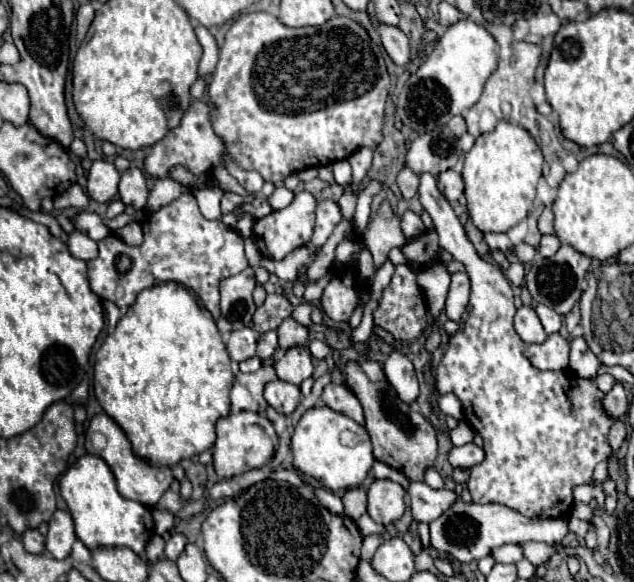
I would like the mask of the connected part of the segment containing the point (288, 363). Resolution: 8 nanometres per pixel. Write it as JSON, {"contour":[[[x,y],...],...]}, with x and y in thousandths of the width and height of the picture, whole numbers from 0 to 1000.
{"contour":[[[457,596],[442,620],[435,620],[435,644],[445,655],[473,662],[479,651],[492,648],[492,610],[483,596]]]}

